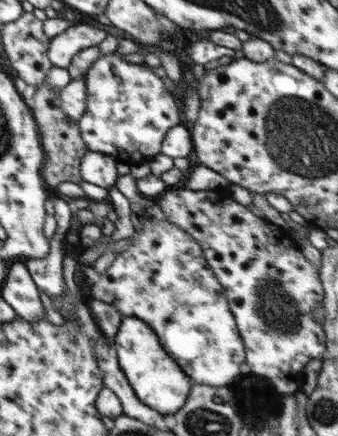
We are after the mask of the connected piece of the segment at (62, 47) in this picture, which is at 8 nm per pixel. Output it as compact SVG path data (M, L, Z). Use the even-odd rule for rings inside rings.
M72 23L64 32L51 39L48 58L54 66L67 69L76 53L86 47L99 46L107 35L104 30L86 23Z

